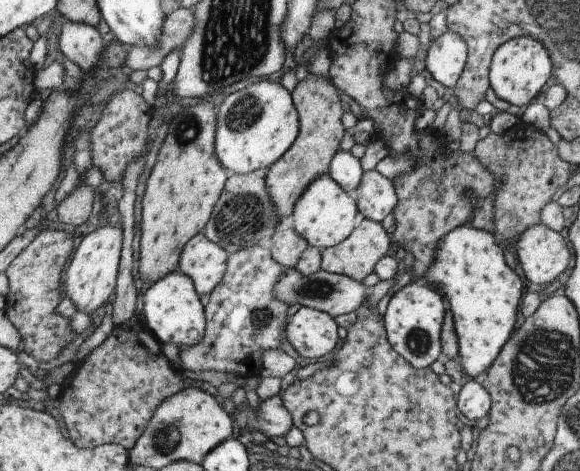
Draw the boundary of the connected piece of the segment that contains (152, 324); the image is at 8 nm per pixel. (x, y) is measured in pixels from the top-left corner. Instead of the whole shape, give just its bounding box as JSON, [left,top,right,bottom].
[140,271,205,347]

